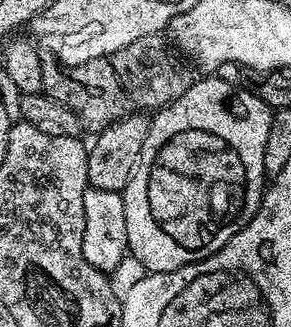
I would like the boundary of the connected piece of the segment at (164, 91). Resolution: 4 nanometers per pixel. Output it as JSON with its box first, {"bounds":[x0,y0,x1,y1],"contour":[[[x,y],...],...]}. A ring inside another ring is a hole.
{"bounds":[41,34,195,132],"contour":[[[161,34],[143,36],[143,40],[135,40],[135,44],[127,44],[127,48],[119,48],[119,52],[111,54],[111,60],[119,66],[123,82],[127,84],[127,90],[131,90],[123,98],[111,96],[111,100],[93,100],[85,90],[81,94],[79,92],[73,94],[73,82],[59,72],[59,67],[62,65],[60,61],[45,60],[41,63],[44,93],[59,102],[69,100],[79,110],[78,119],[86,131],[100,132],[132,114],[156,112],[163,106],[170,106],[172,102],[179,100],[179,96],[183,96],[183,92],[187,92],[187,88],[191,88],[191,84],[195,81],[194,71],[174,53],[170,43]],[[113,98],[115,98],[115,104],[113,104]]]}

